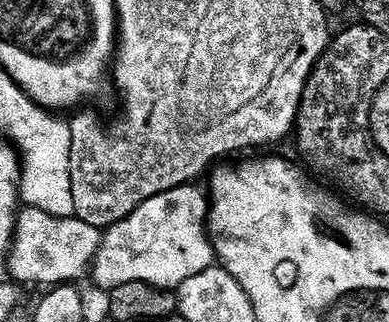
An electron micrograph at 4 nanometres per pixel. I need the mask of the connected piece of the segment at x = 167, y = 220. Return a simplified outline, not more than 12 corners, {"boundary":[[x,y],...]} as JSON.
{"boundary":[[189,184],[107,227],[104,292],[176,290],[211,269],[210,198]]}

